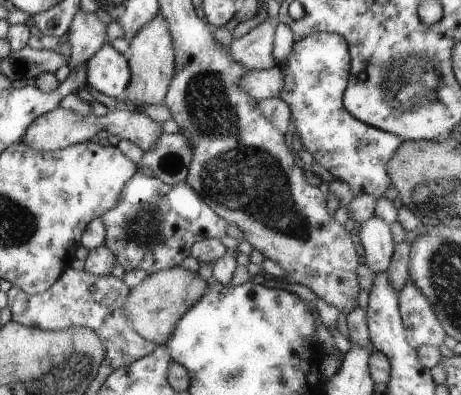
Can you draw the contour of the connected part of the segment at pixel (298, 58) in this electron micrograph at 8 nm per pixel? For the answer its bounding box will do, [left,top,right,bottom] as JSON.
[277,31,405,198]

